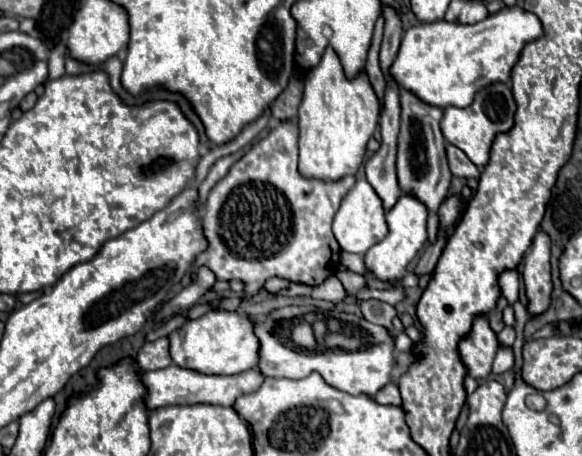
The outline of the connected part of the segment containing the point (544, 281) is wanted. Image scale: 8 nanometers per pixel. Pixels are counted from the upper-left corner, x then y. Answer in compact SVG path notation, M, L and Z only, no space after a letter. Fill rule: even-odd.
M541 229L537 231L537 235L533 237L531 247L527 249L525 257L523 257L523 281L525 281L525 289L527 289L527 297L529 297L529 311L533 315L543 313L549 307L551 301L551 265L549 265L549 237L545 237L545 233L541 233Z

